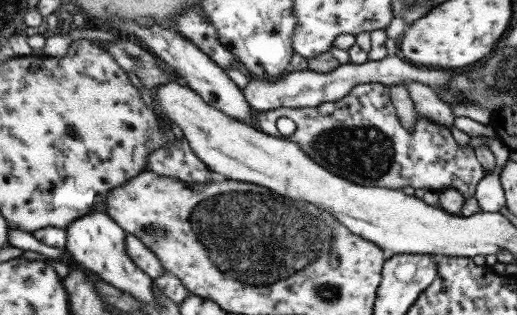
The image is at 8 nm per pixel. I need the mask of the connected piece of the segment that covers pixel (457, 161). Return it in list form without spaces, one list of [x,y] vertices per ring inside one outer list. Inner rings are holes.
[[[380,83],[354,85],[341,100],[336,100],[335,103],[321,103],[319,107],[301,109],[279,107],[272,111],[253,113],[251,124],[266,135],[282,138],[283,141],[291,141],[301,148],[312,162],[355,185],[396,190],[401,190],[402,187],[413,187],[413,189],[423,188],[437,192],[445,188],[453,188],[459,191],[464,199],[467,199],[473,197],[477,183],[486,175],[483,167],[477,162],[474,149],[470,145],[459,147],[453,141],[449,128],[443,128],[417,114],[415,125],[410,130],[403,129],[397,121],[395,109],[389,100],[388,86]],[[280,117],[289,118],[295,124],[295,131],[291,133],[291,136],[283,137],[278,133],[276,119]]]

